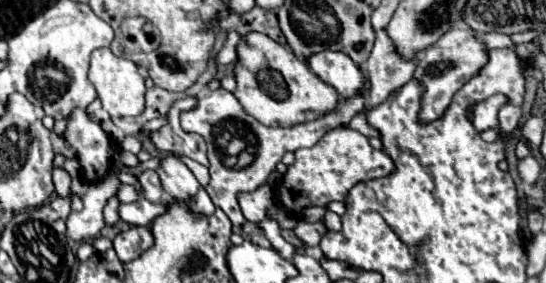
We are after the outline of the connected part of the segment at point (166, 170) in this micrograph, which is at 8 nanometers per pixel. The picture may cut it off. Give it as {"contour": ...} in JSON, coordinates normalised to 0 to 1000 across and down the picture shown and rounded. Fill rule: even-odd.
{"contour":[[[308,544],[286,608],[297,636],[300,678],[311,700],[319,700],[322,714],[337,714],[337,721],[355,714],[355,700],[366,671],[366,650],[355,629],[355,615],[344,601],[344,587],[333,580],[322,551]]]}

